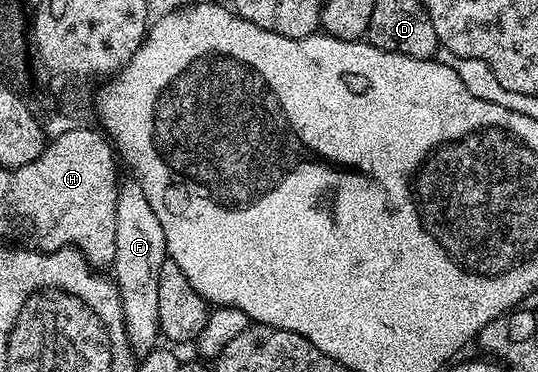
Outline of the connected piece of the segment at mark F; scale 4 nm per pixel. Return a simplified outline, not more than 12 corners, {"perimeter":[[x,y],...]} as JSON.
{"perimeter":[[136,180],[118,187],[112,278],[126,339],[160,342],[164,228]]}

